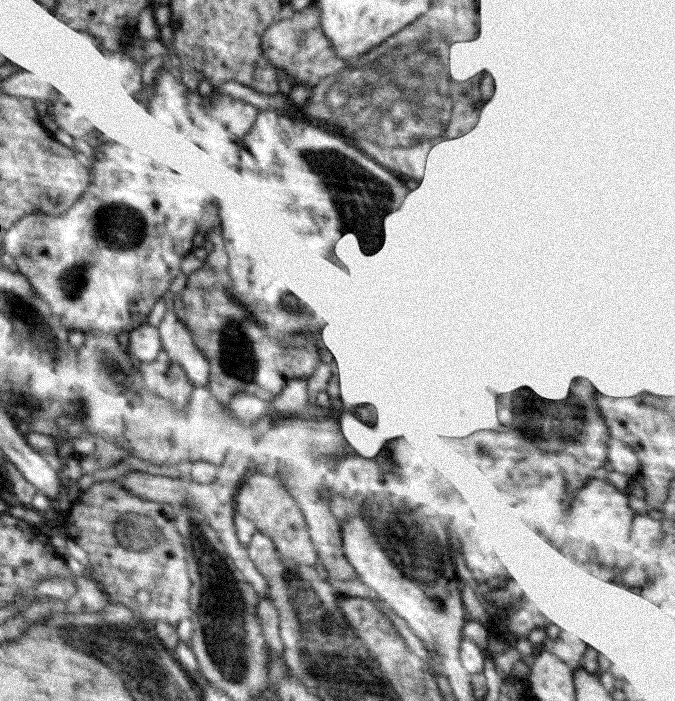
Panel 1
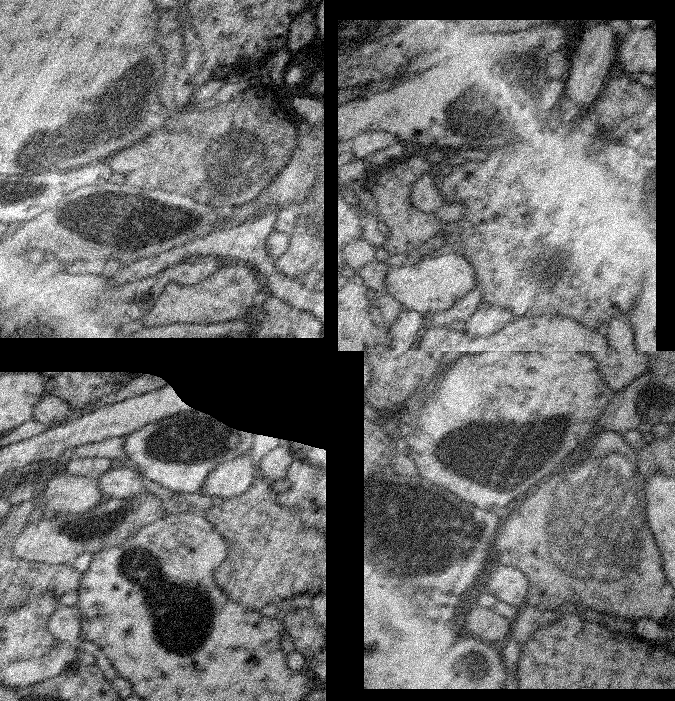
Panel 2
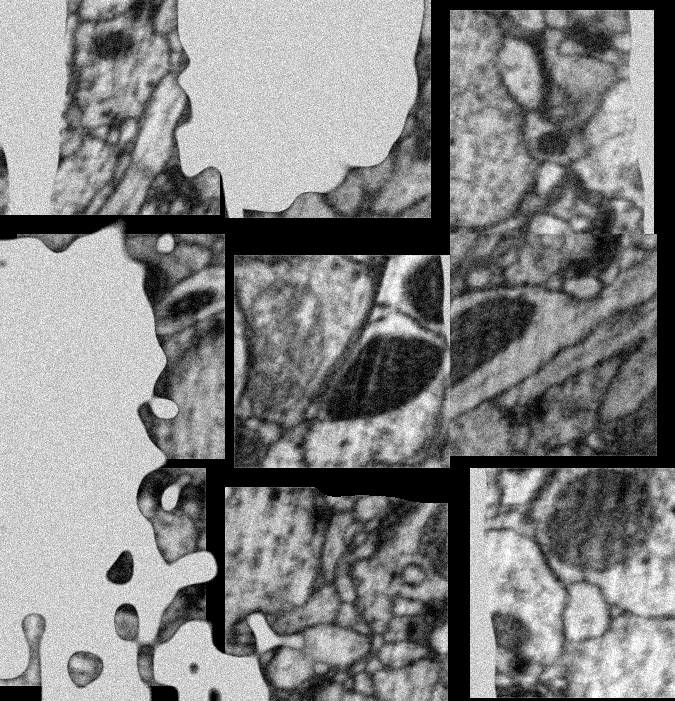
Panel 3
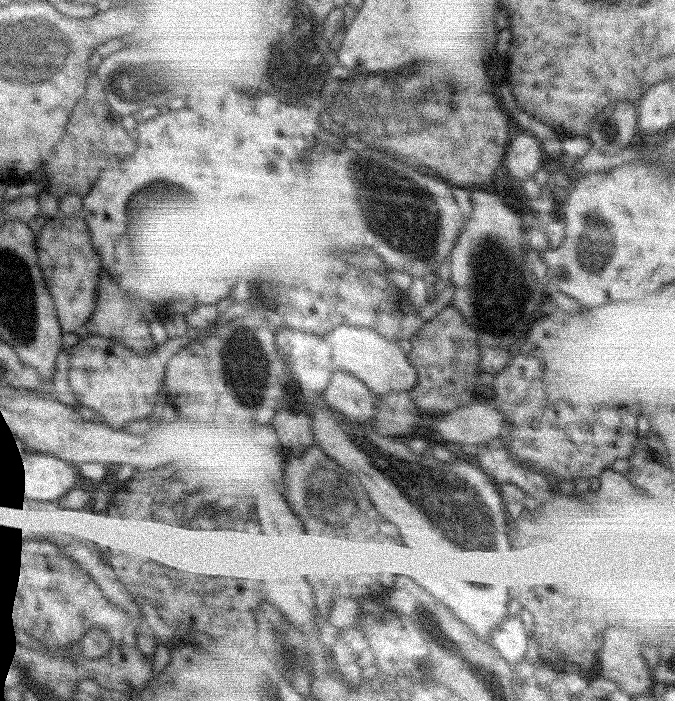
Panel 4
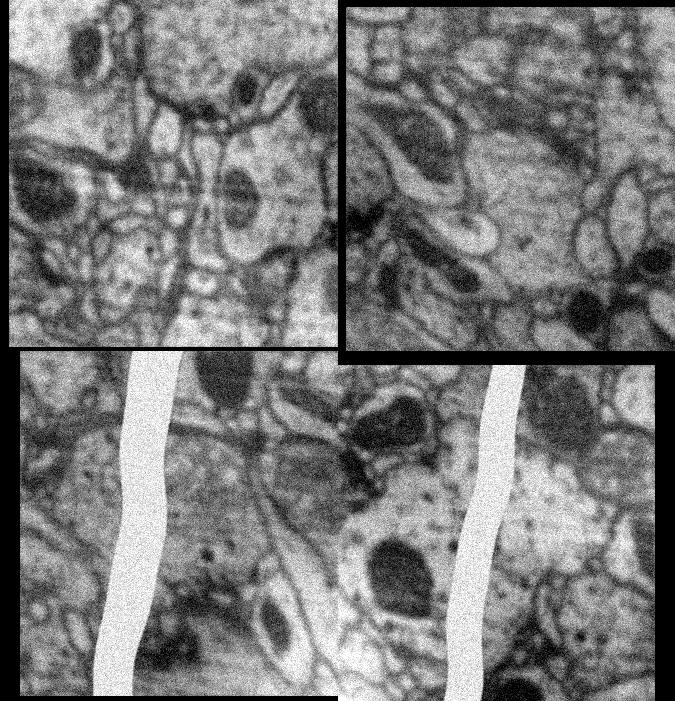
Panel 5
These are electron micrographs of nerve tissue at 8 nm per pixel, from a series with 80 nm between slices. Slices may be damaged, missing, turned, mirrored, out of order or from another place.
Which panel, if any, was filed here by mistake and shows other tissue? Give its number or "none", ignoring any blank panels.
none

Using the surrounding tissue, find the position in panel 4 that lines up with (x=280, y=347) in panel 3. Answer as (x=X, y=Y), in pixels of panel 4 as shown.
(x=407, y=92)

